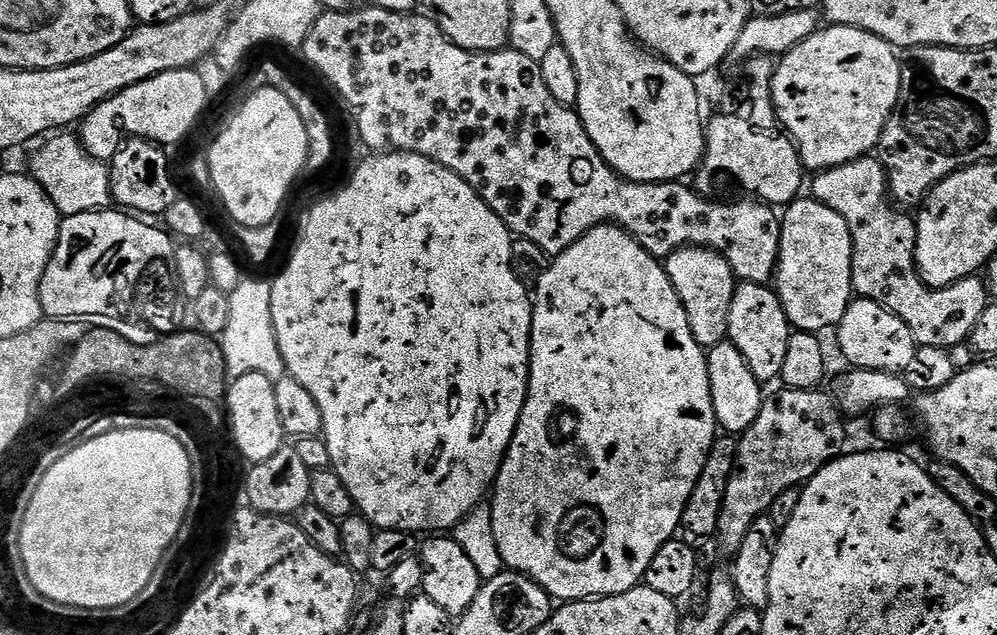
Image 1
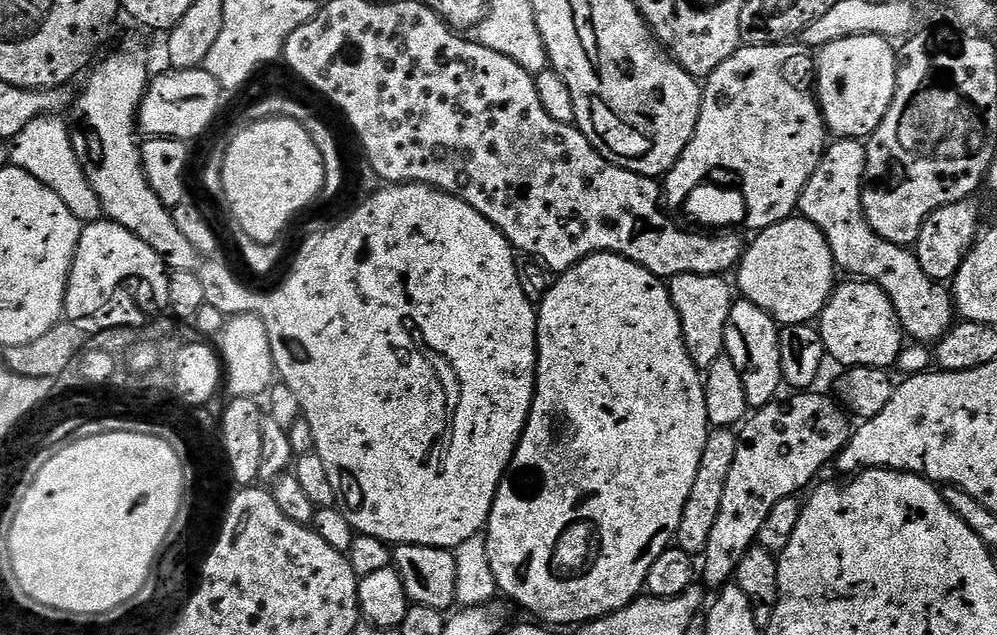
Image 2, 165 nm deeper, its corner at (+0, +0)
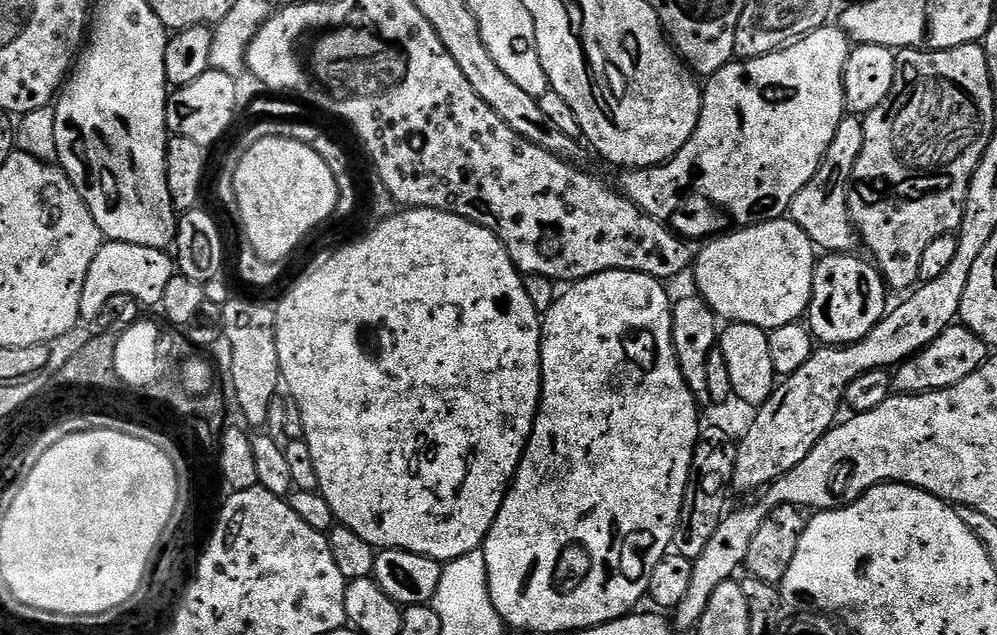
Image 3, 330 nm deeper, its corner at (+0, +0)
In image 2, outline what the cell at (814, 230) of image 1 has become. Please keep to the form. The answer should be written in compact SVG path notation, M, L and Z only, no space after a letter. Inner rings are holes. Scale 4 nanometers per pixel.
M789 218L781 224L764 229L763 232L755 233L754 239L756 241L753 244L751 241L745 247L744 257L740 259L734 272L734 284L739 295L762 311L771 314L777 325L812 324L828 305L832 289L838 283L836 259L832 257L832 251L822 230L818 230L818 226L814 226L814 222L809 220Z

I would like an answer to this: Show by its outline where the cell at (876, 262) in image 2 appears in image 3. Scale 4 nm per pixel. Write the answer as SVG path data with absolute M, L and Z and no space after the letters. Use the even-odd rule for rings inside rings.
M856 114L845 115L844 120L838 122L838 130L834 130L834 142L830 142L814 178L810 178L792 200L790 219L812 239L817 249L825 253L848 254L858 244L856 226L848 213L848 194L852 171L858 162L858 154L862 154L865 138L863 119Z

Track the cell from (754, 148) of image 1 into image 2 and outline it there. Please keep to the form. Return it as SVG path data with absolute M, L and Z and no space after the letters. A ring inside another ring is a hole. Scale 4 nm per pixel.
M785 42L766 46L741 46L730 58L726 58L726 62L722 62L722 66L718 66L718 70L706 77L698 126L684 153L662 180L662 196L669 209L678 210L680 197L714 166L727 165L739 173L740 190L746 194L746 224L747 227L752 227L753 233L781 224L797 211L802 190L824 157L826 141L830 136L813 93L803 92L798 85L791 84L784 77L784 71L795 62L796 55L800 52L801 45L797 44Z

